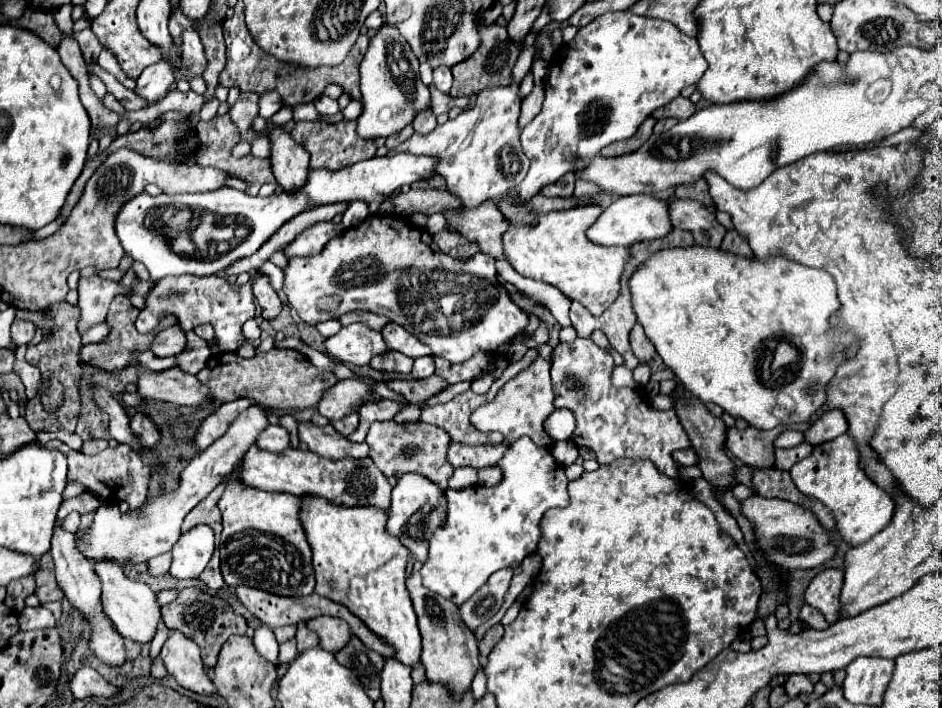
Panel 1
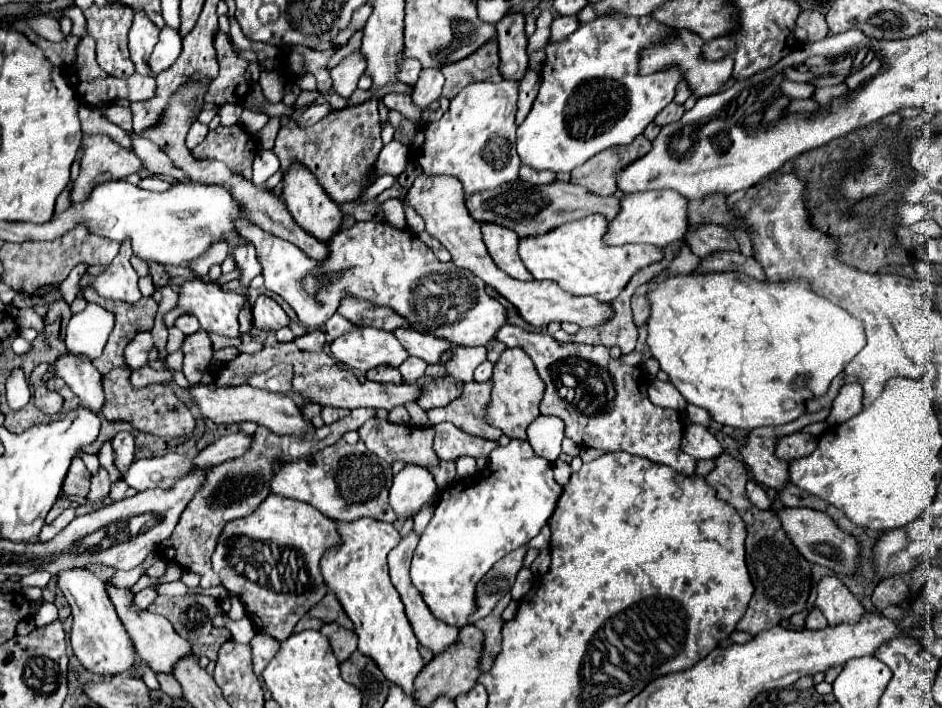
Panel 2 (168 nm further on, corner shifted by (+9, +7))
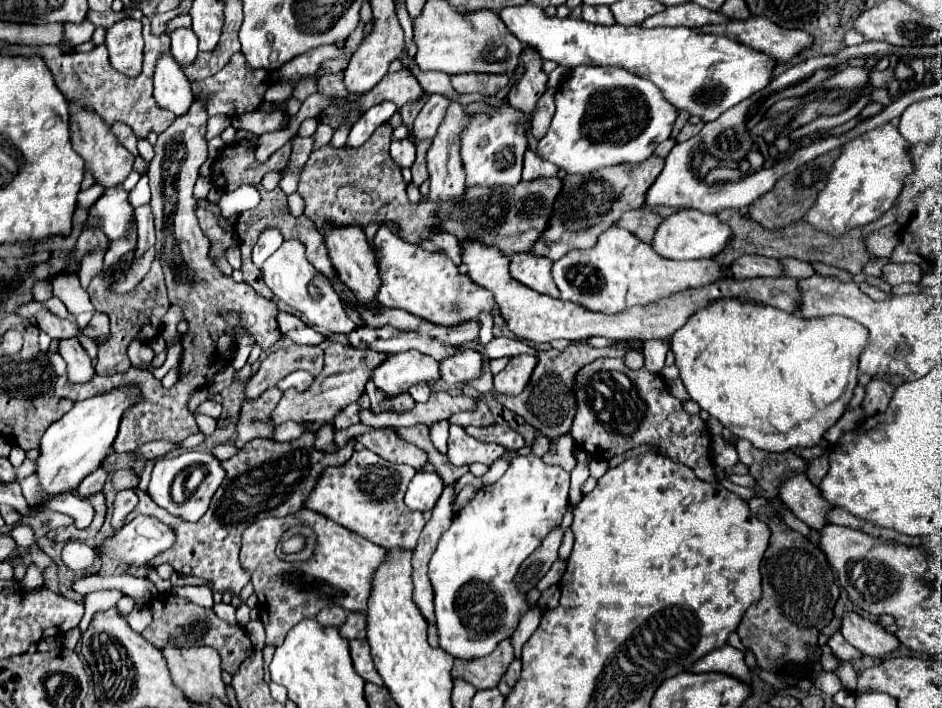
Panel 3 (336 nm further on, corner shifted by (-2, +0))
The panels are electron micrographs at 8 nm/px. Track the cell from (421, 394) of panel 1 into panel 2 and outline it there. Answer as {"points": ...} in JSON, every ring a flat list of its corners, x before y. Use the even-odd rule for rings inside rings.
{"points":[[445,376,445,378,437,378,433,384,425,384,423,388,425,388,425,396,421,396,417,404,423,410,433,410,433,408,443,408,453,400,457,400,463,392,463,382,455,380,453,376]]}

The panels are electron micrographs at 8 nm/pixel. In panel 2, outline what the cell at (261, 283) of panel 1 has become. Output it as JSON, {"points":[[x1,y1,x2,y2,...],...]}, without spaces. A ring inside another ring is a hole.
{"points":[[259,296,253,304,253,324,261,330,279,330,289,326,289,316,285,310,269,296]]}

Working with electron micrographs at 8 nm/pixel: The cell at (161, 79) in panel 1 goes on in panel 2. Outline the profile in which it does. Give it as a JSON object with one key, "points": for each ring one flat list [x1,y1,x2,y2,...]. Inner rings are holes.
{"points":[[165,26,163,30,161,30,161,36,159,36,159,42,157,42,157,48,153,50,153,56,151,56,151,60,149,60,149,66,153,68,153,72,155,74,159,74,161,70,165,70,165,68,169,68,175,60,177,60,177,56,181,54,181,34,179,34,179,30,175,30,175,28,169,28,169,26]]}

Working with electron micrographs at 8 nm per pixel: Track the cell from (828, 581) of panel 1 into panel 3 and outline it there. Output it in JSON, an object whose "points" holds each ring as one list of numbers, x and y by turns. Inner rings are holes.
{"points":[[846,611,842,617,840,633,844,639,854,645,858,651,870,657,884,657,892,653,900,643,894,635,882,629,878,623,864,619,856,611]]}

